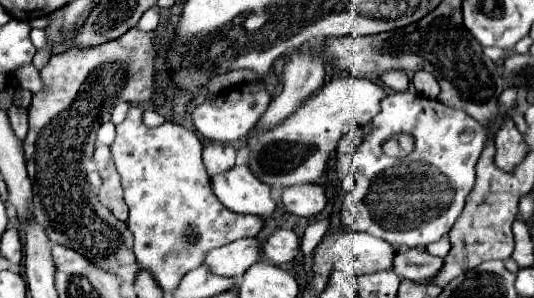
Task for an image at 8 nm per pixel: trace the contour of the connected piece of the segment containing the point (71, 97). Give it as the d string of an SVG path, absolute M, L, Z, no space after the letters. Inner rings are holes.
M131 28L121 38L111 42L93 46L93 48L77 48L67 50L63 54L53 54L49 64L41 70L41 78L47 86L45 92L33 94L33 102L29 106L29 134L25 138L25 160L29 180L33 184L33 214L35 220L45 228L51 242L67 246L95 266L105 268L107 272L119 276L123 282L133 282L139 274L139 264L133 254L133 236L125 222L117 220L91 192L85 172L81 170L81 158L93 154L93 142L97 130L103 122L111 118L111 110L117 102L141 104L153 94L153 32L141 32Z

